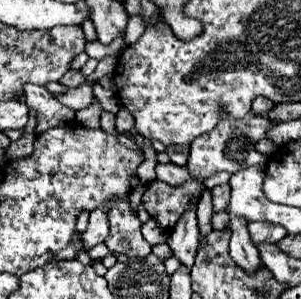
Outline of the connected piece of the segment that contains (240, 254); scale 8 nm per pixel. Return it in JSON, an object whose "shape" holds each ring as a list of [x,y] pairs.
{"shape":[[[230,215],[230,229],[232,229],[232,239],[230,239],[230,257],[238,267],[242,267],[246,273],[256,273],[264,269],[264,263],[260,259],[258,249],[254,247],[250,233],[246,229],[248,221],[242,217]]]}

